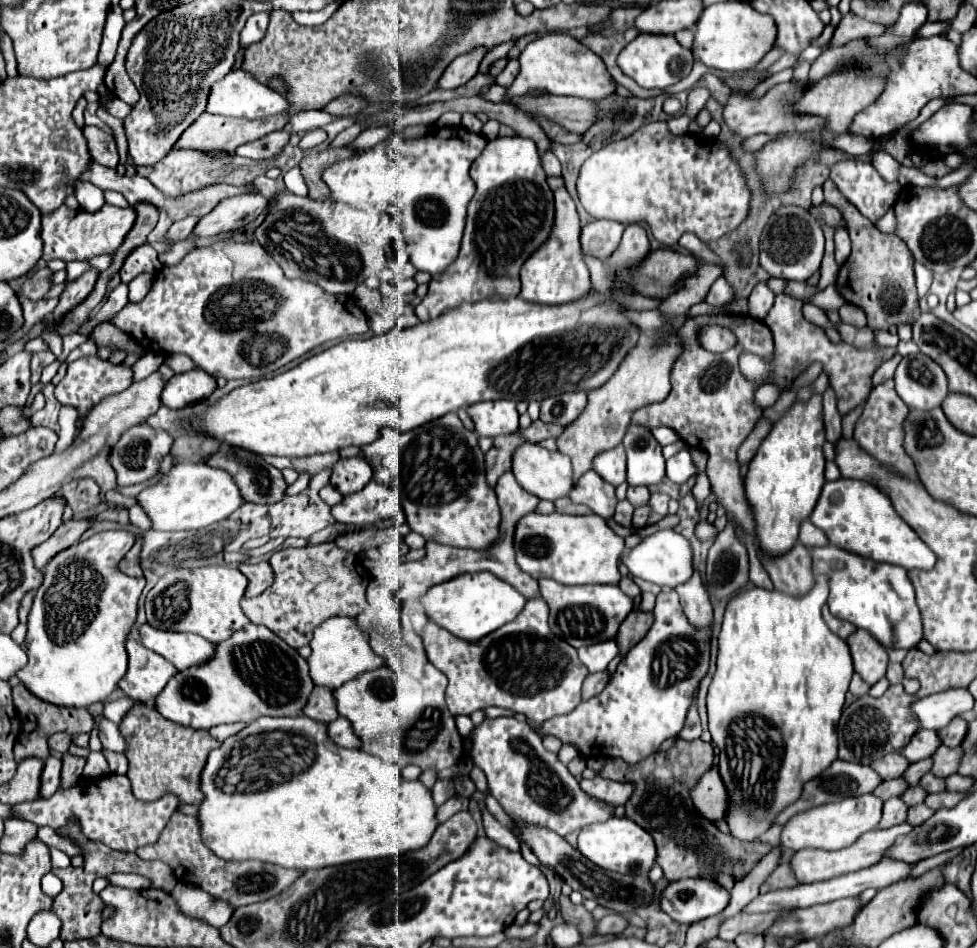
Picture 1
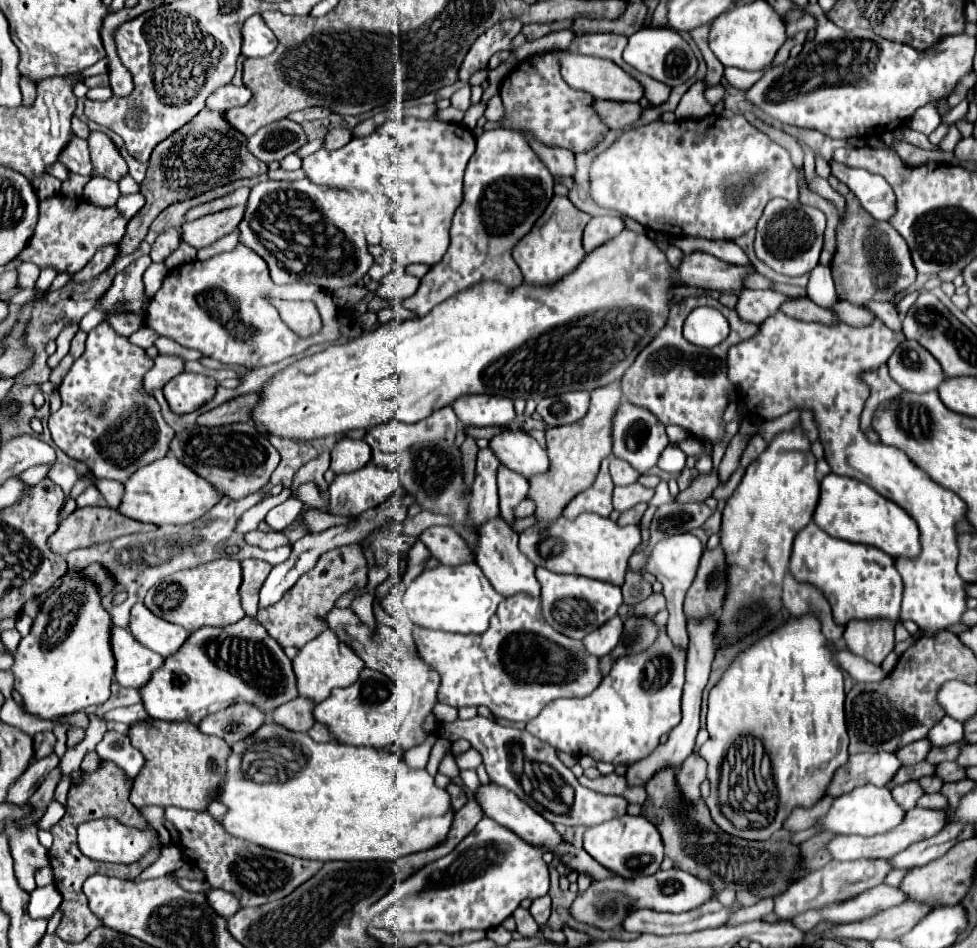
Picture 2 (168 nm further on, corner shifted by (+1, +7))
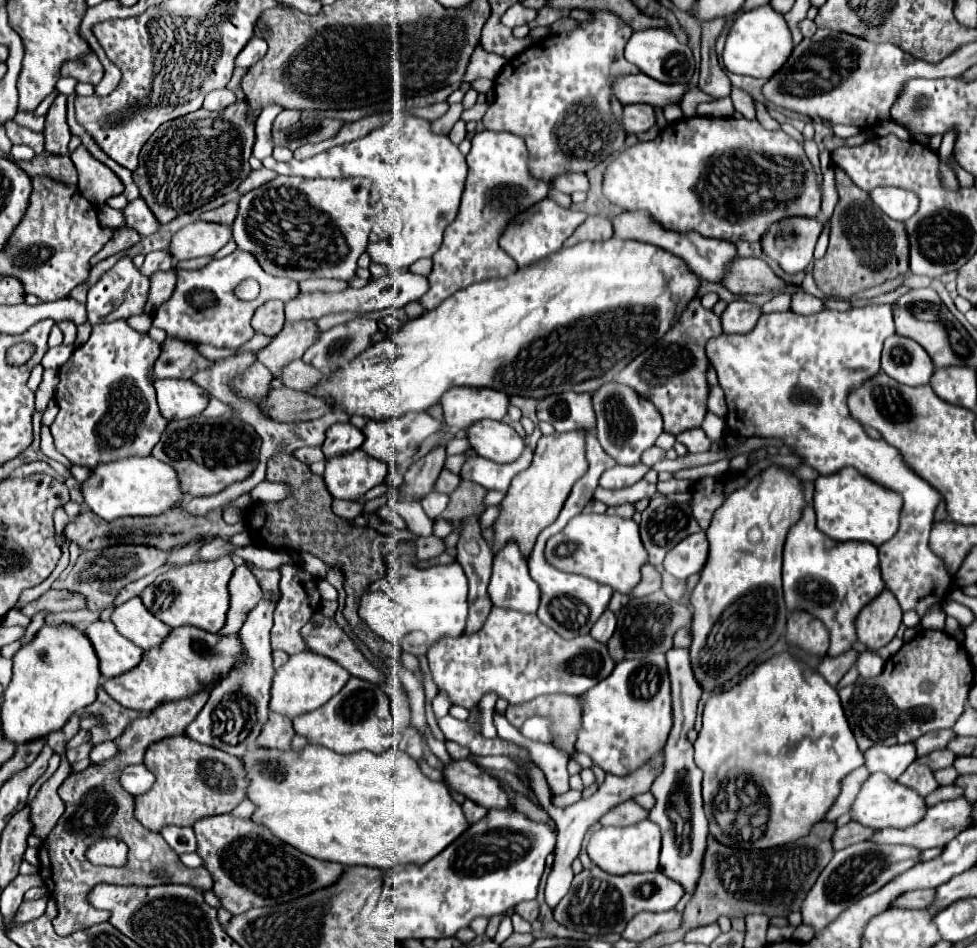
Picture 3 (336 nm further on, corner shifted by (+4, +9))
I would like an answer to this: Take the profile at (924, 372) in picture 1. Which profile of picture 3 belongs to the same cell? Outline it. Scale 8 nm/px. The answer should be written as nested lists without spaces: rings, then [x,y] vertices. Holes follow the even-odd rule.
[[[893,335],[889,341],[885,341],[881,369],[903,385],[919,387],[929,383],[935,365],[919,343],[901,335]]]

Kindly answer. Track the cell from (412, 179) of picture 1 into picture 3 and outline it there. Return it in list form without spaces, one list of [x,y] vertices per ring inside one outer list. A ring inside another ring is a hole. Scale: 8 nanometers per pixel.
[[[403,117],[403,119],[389,119],[385,125],[381,125],[379,129],[373,129],[369,135],[365,135],[365,137],[359,137],[359,139],[355,139],[355,141],[351,141],[351,143],[345,143],[345,145],[337,145],[337,147],[333,147],[333,149],[329,149],[329,151],[325,151],[325,153],[319,153],[319,155],[315,155],[315,157],[309,157],[309,159],[303,159],[303,161],[297,161],[297,159],[291,159],[291,161],[287,161],[287,163],[279,163],[279,161],[275,161],[273,157],[267,157],[267,159],[263,159],[263,165],[267,167],[267,169],[273,169],[273,171],[277,171],[279,175],[299,175],[299,177],[333,177],[333,179],[339,179],[339,177],[365,177],[369,183],[373,183],[373,189],[377,191],[377,195],[379,195],[379,203],[381,203],[381,211],[375,215],[375,223],[377,223],[377,219],[379,217],[383,217],[383,219],[391,219],[391,223],[393,223],[393,231],[389,233],[389,235],[395,235],[395,233],[399,233],[401,235],[401,243],[399,243],[399,263],[401,263],[401,267],[408,267],[407,269],[401,271],[409,271],[409,265],[411,263],[415,263],[417,259],[431,259],[431,270],[433,266],[432,257],[433,253],[437,253],[437,249],[441,247],[441,239],[443,239],[443,231],[445,231],[445,227],[453,221],[453,217],[457,215],[457,209],[459,209],[459,199],[461,199],[461,193],[463,193],[463,185],[465,185],[465,177],[467,177],[467,163],[465,163],[465,155],[459,151],[459,147],[447,137],[447,135],[437,135],[433,129],[431,129],[431,123],[429,121],[425,121],[425,119],[417,119],[417,117]]]

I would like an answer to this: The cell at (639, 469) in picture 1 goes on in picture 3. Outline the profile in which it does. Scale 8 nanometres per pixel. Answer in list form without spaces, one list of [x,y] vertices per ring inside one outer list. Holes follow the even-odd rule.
[[[609,383],[593,393],[593,407],[597,417],[597,439],[605,453],[609,453],[621,465],[641,463],[645,449],[655,445],[655,439],[663,433],[663,419],[659,411],[631,387]]]

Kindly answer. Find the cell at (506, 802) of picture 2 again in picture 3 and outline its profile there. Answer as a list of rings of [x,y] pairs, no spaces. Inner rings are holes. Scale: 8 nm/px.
[[[469,759],[453,761],[443,771],[445,783],[455,791],[463,793],[467,799],[475,801],[485,809],[511,809],[509,793],[499,785],[499,781],[487,775],[481,767],[471,763]]]

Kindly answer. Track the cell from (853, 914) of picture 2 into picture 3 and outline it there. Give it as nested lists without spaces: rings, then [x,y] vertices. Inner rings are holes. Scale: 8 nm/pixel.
[[[923,889],[923,891],[909,891],[897,897],[889,907],[901,907],[901,909],[925,909],[933,897],[935,889]]]

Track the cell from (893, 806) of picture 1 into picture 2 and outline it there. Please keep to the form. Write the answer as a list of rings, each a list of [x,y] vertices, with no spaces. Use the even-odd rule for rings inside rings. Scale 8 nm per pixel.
[[[906,781],[906,783],[902,783],[902,785],[892,787],[890,791],[892,791],[894,799],[896,799],[906,811],[914,809],[914,807],[916,807],[916,801],[924,795],[924,789],[920,787],[918,781]]]

